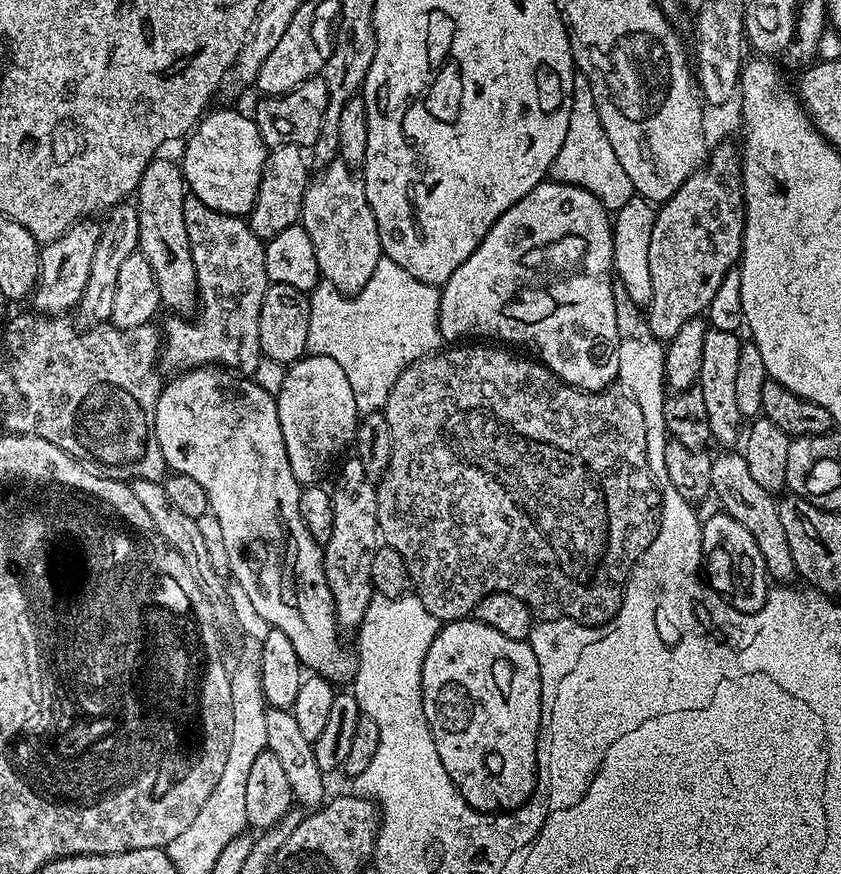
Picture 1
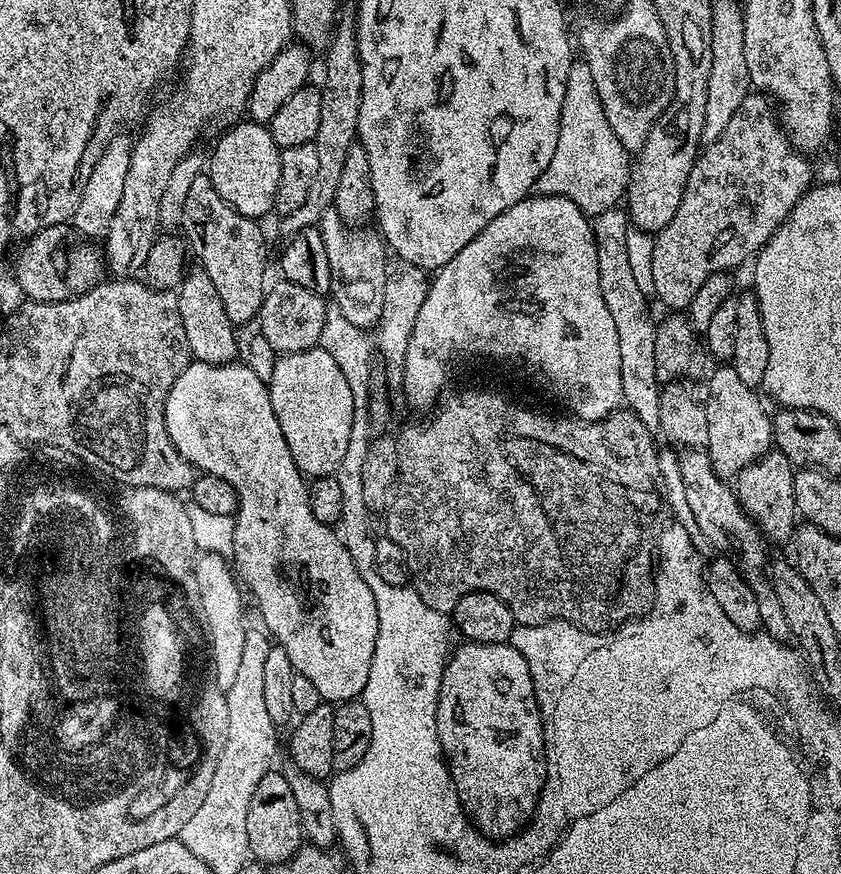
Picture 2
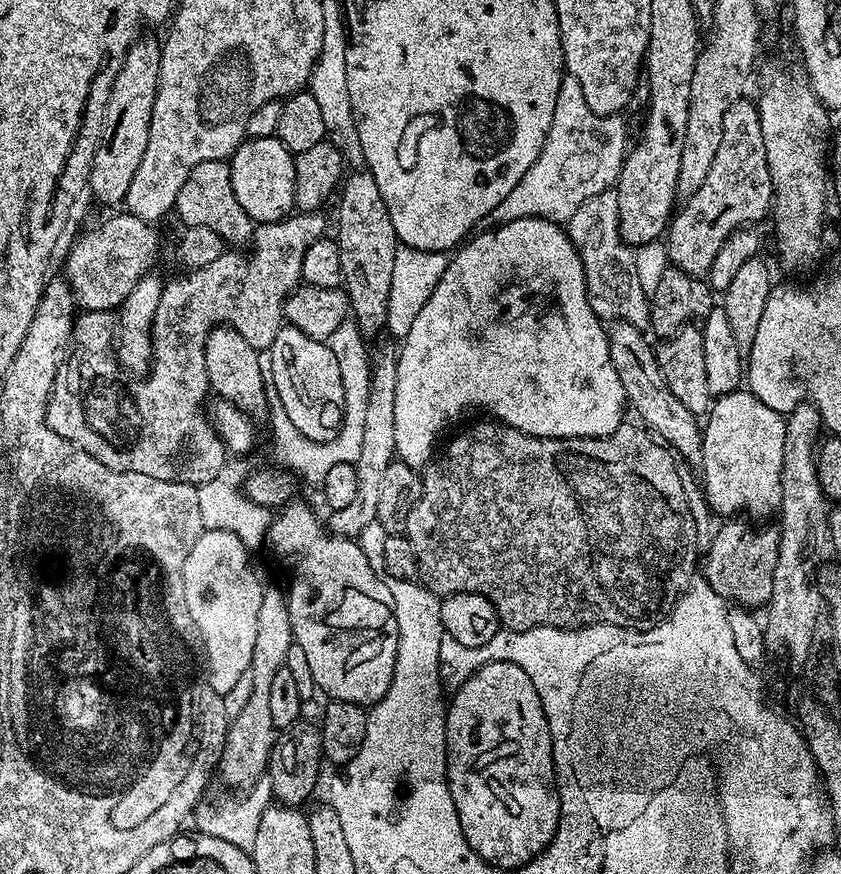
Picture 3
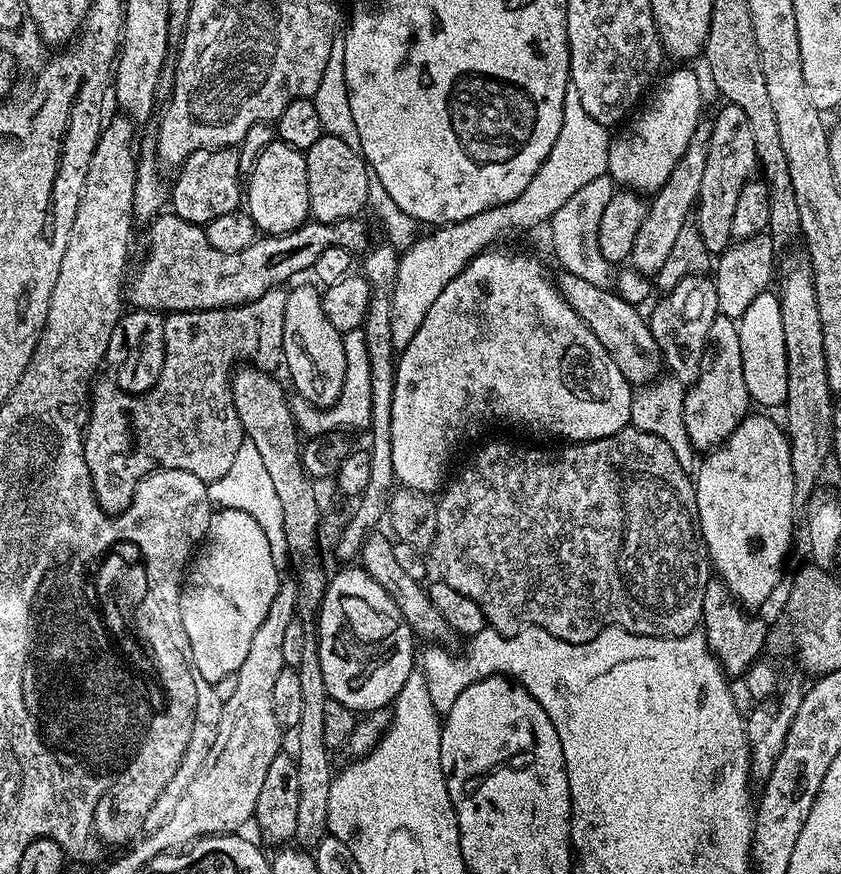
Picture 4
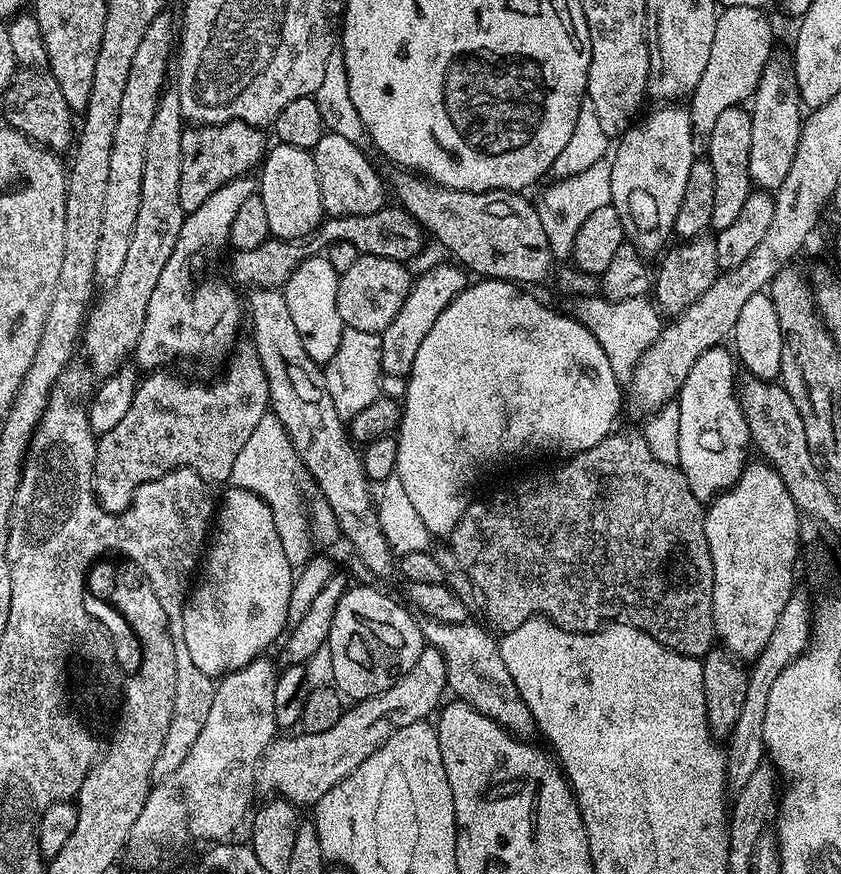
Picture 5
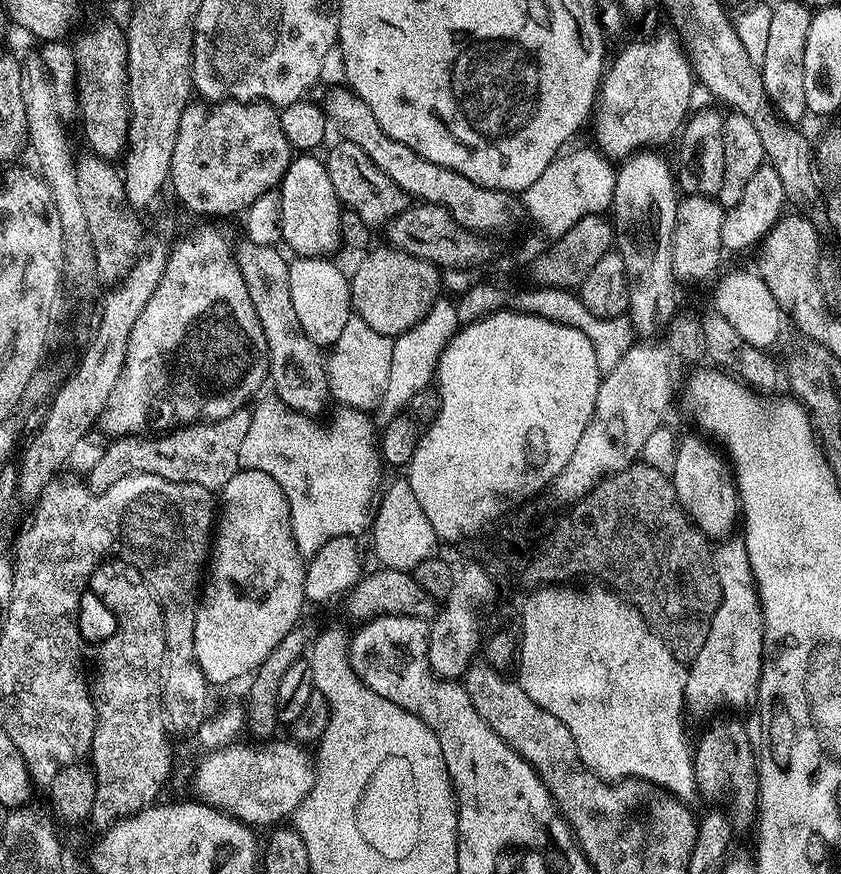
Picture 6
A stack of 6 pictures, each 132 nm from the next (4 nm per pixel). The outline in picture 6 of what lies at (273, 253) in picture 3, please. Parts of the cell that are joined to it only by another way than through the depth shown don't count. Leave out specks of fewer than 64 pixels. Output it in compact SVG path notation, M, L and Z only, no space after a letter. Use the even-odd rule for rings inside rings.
M242 407L234 414L230 414L221 420L177 428L167 433L166 438L123 436L115 439L105 447L102 458L98 458L98 462L94 462L94 466L86 473L86 480L88 480L86 487L91 492L99 493L109 490L114 482L118 482L119 479L126 478L128 475L158 474L162 478L174 482L190 482L203 488L222 490L226 486L226 482L230 482L230 478L234 478L234 474L241 469L240 451L242 450L242 441L246 439L246 433L250 431L251 417L251 411L247 407Z

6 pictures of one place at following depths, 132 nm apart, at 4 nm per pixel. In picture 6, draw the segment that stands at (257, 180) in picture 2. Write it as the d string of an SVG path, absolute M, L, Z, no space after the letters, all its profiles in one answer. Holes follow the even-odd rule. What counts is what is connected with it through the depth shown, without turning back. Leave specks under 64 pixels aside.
M300 154L293 159L291 166L286 170L283 180L278 185L278 191L282 198L282 234L281 241L286 245L288 243L287 251L295 254L297 257L301 256L318 256L321 258L331 257L332 251L342 244L342 237L340 234L340 214L342 205L334 186L330 182L330 174L328 173L325 161L319 160L319 155L316 154Z

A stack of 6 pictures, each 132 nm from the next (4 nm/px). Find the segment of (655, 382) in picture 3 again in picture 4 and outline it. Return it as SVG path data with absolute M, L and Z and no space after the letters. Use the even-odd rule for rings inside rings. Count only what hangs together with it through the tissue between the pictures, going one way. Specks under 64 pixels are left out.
M561 271L559 275L556 278L559 292L566 298L567 304L571 306L574 312L586 322L587 328L594 334L598 342L602 342L602 346L610 354L610 358L614 358L618 370L622 370L628 383L633 386L644 386L655 381L661 375L662 361L658 346L654 342L654 334L648 329L645 313L640 313L641 309L637 305L624 300L621 293L611 287L606 287L603 292L600 292L600 286L591 285L584 278L575 277L574 274L565 271Z

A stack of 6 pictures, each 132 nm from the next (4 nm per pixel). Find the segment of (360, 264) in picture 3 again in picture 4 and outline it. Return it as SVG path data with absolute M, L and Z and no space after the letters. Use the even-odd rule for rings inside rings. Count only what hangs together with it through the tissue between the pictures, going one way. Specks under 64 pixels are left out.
M387 242L373 243L368 251L363 253L364 269L362 275L372 287L372 297L368 303L368 313L362 325L366 338L366 352L370 354L370 422L368 428L372 432L372 445L367 449L370 454L370 483L358 497L361 508L356 517L343 525L340 538L336 543L334 555L341 565L348 566L359 557L364 541L373 531L376 520L383 521L388 511L388 501L392 499L397 478L394 474L394 454L392 453L392 403L394 402L394 382L396 381L397 349L394 348L394 334L390 330L390 306L394 294L394 282L398 278L398 262L401 253ZM393 484L393 485L392 485ZM372 528L372 529L371 529Z

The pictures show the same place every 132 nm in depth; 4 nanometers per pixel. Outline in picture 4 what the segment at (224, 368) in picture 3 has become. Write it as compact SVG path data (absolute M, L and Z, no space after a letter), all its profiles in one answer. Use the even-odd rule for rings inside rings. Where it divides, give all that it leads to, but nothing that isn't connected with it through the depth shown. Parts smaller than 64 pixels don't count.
M240 366L232 373L232 397L234 398L234 410L238 410L238 418L242 422L242 430L244 431L246 439L250 442L254 442L254 447L258 450L258 455L262 457L262 462L266 465L266 474L270 474L270 482L274 482L274 494L278 494L278 502L282 505L282 514L284 515L284 529L286 530L286 546L288 547L288 559L291 567L296 567L296 573L294 573L294 579L296 584L300 588L300 597L298 598L298 606L296 607L298 613L298 621L301 626L305 628L305 641L303 643L302 662L298 667L300 677L302 678L302 718L298 722L298 726L294 729L294 736L296 736L296 749L294 749L294 755L296 758L296 765L298 766L298 822L294 829L294 840L299 847L305 850L314 850L322 842L324 836L329 835L327 815L329 813L329 797L330 786L332 785L332 777L334 775L334 767L332 768L332 760L330 757L330 749L326 746L326 742L322 738L322 725L324 725L324 712L326 711L326 702L330 699L328 691L326 690L326 682L322 678L322 662L320 661L320 642L316 639L316 617L320 611L320 603L324 597L324 592L328 588L328 581L330 579L329 573L324 573L324 564L320 561L320 555L322 555L322 549L320 543L320 525L322 523L322 511L320 512L320 500L316 497L317 485L314 483L311 476L306 474L306 470L302 466L300 461L300 450L302 447L302 433L299 428L296 427L296 417L294 415L294 408L288 405L288 396L284 393L282 385L276 381L277 377L270 372L263 372L261 368L254 368L251 366Z

